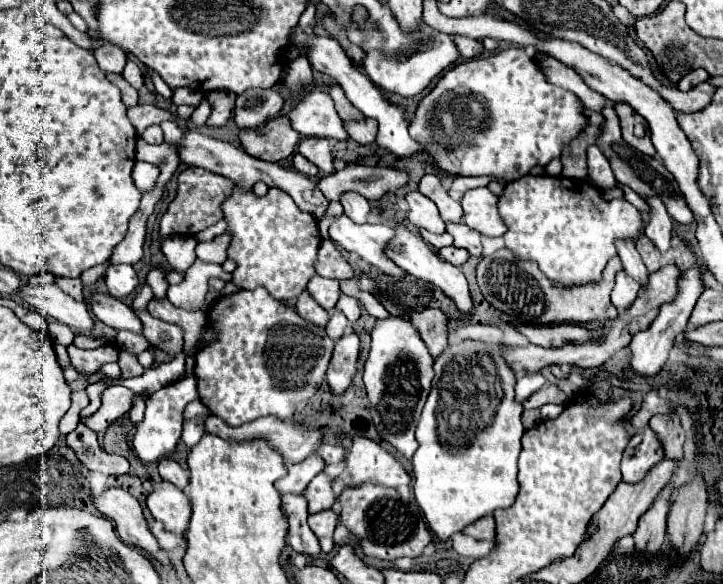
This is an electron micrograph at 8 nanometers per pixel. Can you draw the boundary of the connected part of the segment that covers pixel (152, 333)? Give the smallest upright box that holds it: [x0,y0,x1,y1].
[137,312,183,358]

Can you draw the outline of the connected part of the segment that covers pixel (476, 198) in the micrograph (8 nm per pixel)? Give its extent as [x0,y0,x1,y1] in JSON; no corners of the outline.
[463,188,507,236]

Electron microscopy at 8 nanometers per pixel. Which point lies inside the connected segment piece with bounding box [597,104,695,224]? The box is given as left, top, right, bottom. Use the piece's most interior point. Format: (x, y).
(645, 174)

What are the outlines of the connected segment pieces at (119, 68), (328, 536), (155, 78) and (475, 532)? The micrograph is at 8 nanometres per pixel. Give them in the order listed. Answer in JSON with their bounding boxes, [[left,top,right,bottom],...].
[[95,44,127,74],[309,510,337,554],[149,69,172,100],[463,516,495,542]]

